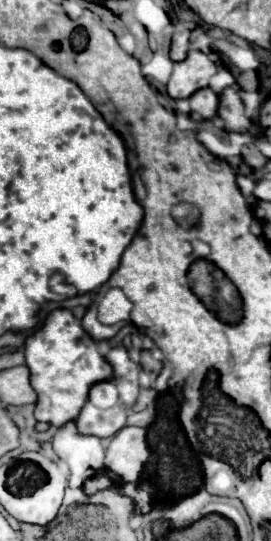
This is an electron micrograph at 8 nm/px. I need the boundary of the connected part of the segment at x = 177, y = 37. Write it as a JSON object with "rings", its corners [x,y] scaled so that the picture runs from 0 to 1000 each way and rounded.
{"rings":[[[649,59],[635,67],[635,85],[627,85],[627,107],[635,111],[679,111],[701,92],[701,59]]]}

